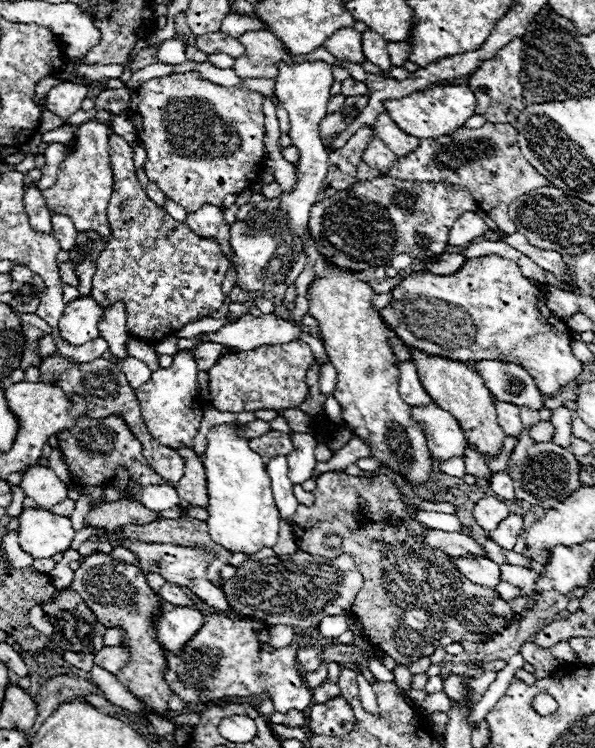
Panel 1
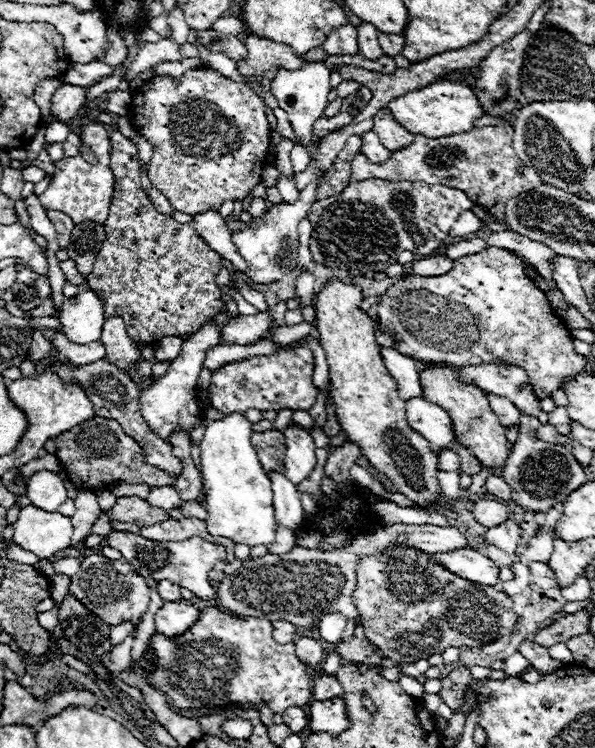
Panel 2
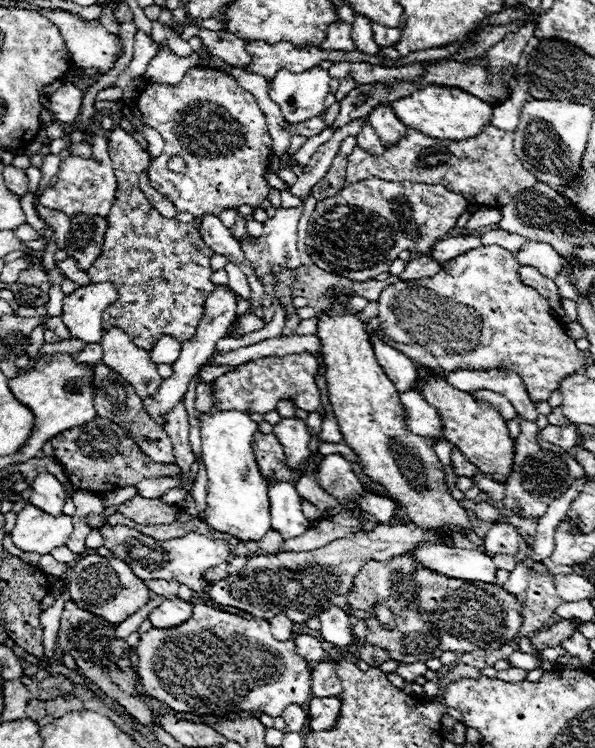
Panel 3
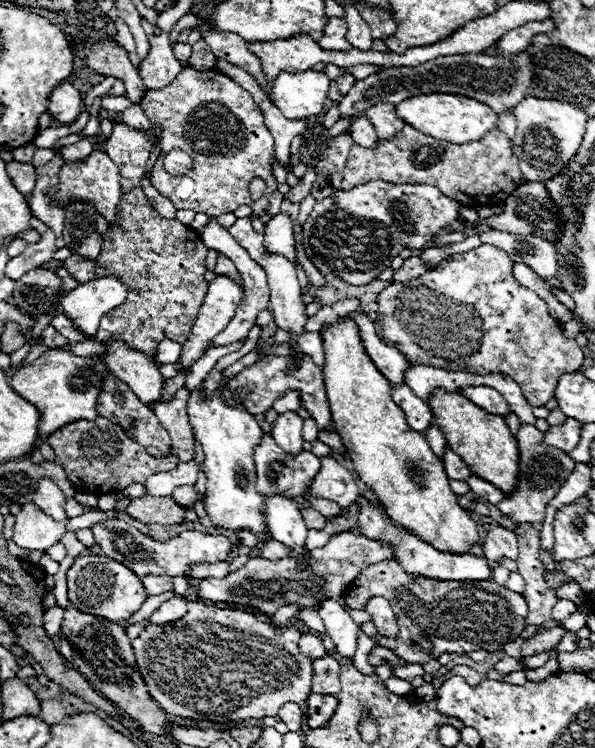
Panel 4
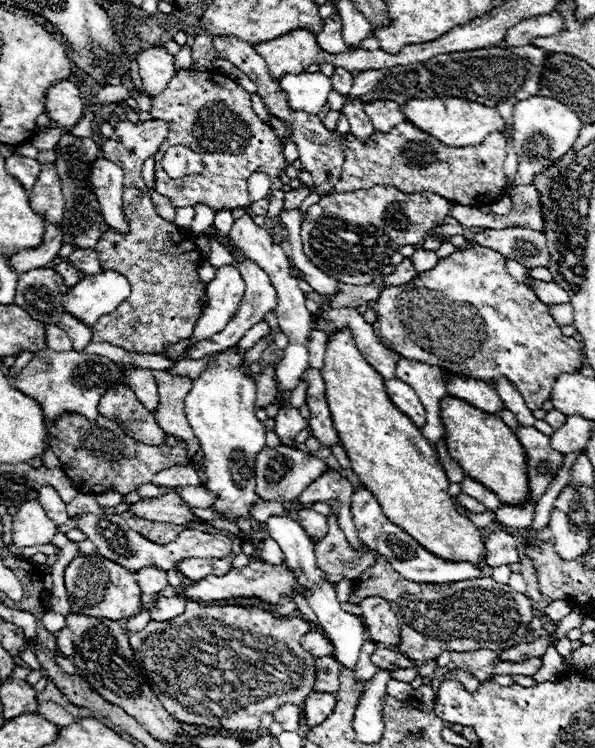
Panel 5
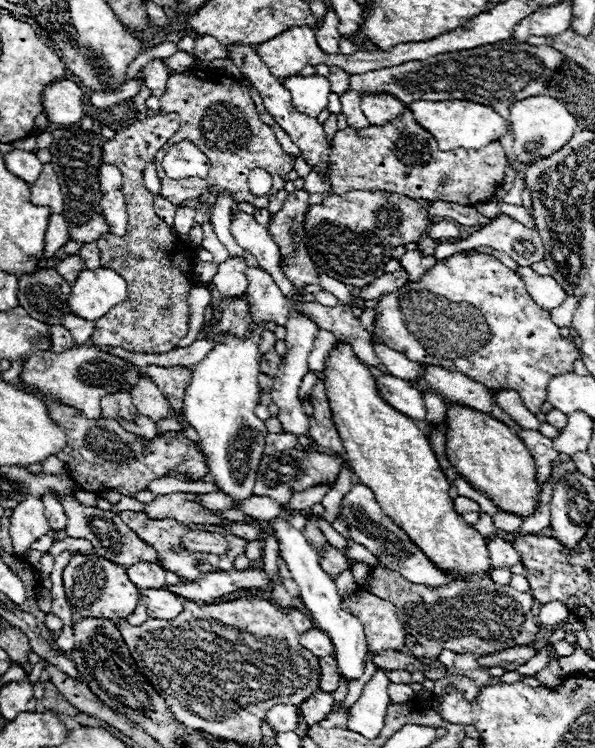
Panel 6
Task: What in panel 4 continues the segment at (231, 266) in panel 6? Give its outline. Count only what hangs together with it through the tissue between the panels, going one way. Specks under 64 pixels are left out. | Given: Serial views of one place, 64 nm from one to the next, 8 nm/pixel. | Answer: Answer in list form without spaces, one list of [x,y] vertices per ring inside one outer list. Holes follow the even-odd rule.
[[[218,276],[210,282],[210,290],[200,306],[192,336],[182,344],[178,364],[182,364],[184,370],[208,352],[208,344],[214,340],[214,336],[218,336],[234,318],[240,300],[242,288],[238,288],[228,276]]]

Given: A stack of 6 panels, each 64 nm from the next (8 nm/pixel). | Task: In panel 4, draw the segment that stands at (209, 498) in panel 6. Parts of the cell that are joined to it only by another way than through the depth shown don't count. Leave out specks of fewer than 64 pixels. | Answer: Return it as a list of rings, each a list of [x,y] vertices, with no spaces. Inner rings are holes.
[[[178,486],[172,490],[170,494],[174,498],[174,502],[178,502],[180,506],[192,506],[198,498],[198,492],[194,490],[194,486]]]

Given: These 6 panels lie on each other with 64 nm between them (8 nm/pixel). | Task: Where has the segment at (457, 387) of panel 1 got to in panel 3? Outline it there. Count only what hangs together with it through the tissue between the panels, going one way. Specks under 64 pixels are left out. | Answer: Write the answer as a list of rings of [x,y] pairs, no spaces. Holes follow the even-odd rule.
[[[442,376],[428,378],[422,396],[442,412],[442,422],[446,422],[446,440],[456,444],[456,448],[462,450],[462,454],[466,454],[466,458],[470,458],[470,462],[474,462],[484,474],[490,474],[490,478],[498,482],[506,482],[512,468],[514,440],[508,436],[506,422],[500,414],[496,414],[490,404],[476,400],[472,392],[462,392],[450,386]]]

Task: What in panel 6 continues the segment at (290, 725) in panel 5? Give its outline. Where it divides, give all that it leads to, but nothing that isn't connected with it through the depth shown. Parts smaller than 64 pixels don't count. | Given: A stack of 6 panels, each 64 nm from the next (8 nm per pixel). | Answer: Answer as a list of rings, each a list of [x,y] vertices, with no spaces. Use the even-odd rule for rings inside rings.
[[[278,704],[274,708],[268,710],[266,714],[268,724],[272,724],[278,732],[288,732],[288,730],[296,730],[298,728],[298,708],[292,704]]]

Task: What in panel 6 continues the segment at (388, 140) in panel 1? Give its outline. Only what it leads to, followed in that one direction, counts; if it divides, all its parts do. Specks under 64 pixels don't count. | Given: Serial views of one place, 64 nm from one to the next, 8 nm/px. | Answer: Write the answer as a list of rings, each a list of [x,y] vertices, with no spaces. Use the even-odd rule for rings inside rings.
[[[374,94],[360,98],[362,98],[362,112],[374,126],[384,126],[406,110],[406,106],[402,106],[396,98],[390,98],[388,94]]]

